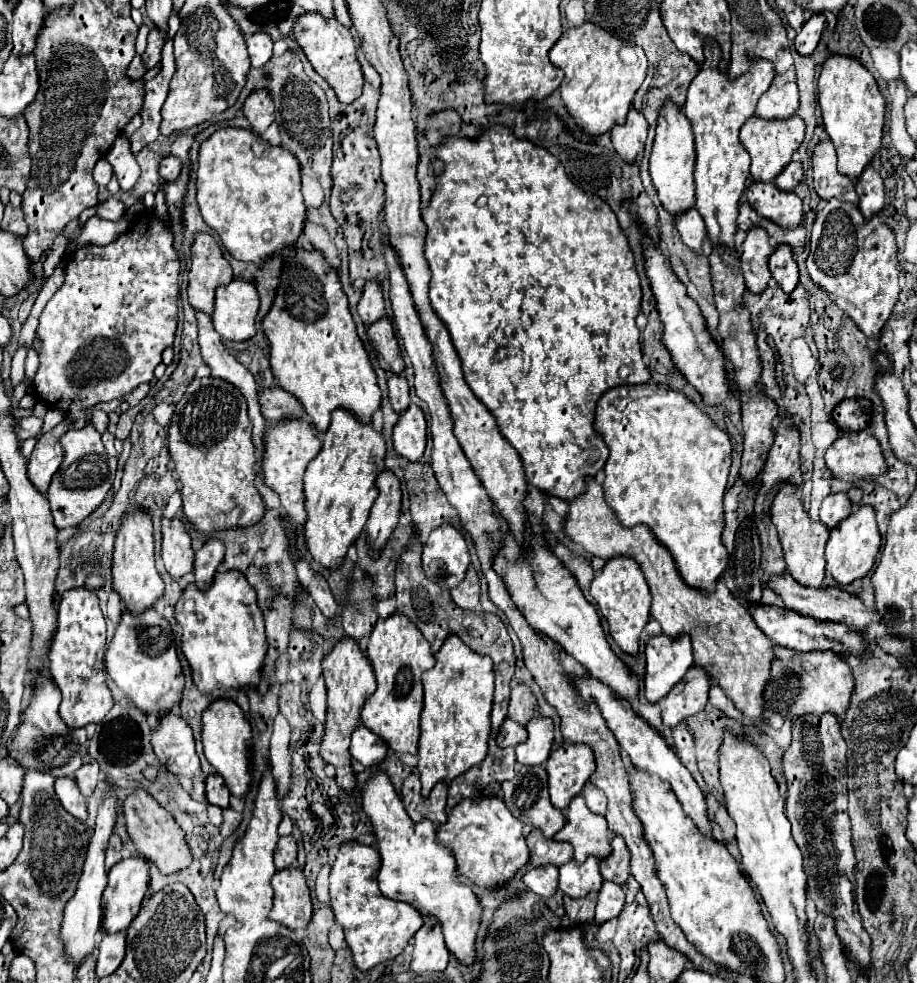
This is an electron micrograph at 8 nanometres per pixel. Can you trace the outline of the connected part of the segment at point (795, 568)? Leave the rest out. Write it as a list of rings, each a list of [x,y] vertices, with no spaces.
[[[781,486],[777,492],[773,506],[771,506],[771,518],[779,534],[779,542],[783,548],[783,558],[787,564],[787,572],[801,584],[801,586],[811,586],[811,588],[821,588],[823,578],[825,578],[825,558],[823,550],[829,538],[829,528],[823,526],[821,522],[809,520],[807,512],[803,510],[801,498],[799,498],[799,488],[797,486]]]

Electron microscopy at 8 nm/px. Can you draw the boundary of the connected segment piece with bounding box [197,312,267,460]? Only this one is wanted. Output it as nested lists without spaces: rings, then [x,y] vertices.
[[[197,312],[197,322],[199,322],[199,346],[201,346],[201,354],[203,354],[205,364],[211,368],[211,374],[213,374],[215,378],[227,380],[229,384],[237,386],[237,388],[241,390],[241,394],[245,396],[247,404],[249,404],[249,418],[251,418],[251,422],[253,422],[255,454],[257,454],[257,458],[261,460],[261,456],[263,456],[263,432],[265,432],[265,426],[267,426],[267,424],[265,424],[265,418],[261,416],[261,408],[259,408],[259,402],[257,402],[257,384],[255,384],[255,378],[253,378],[251,372],[249,372],[243,364],[239,364],[239,362],[229,354],[229,350],[221,344],[221,338],[219,338],[219,334],[215,332],[213,322],[211,322],[211,318],[209,318],[207,314]]]

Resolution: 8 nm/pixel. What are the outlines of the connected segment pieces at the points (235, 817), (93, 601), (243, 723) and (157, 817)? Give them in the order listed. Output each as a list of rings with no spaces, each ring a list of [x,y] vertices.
[[[233,808],[223,810],[223,826],[221,826],[221,836],[223,836],[223,838],[231,836],[231,834],[239,828],[241,820],[243,820],[243,818],[241,818],[241,814],[239,814],[239,812],[235,812]]]
[[[67,590],[59,604],[59,626],[49,650],[49,674],[61,690],[61,718],[69,728],[83,728],[91,722],[99,724],[113,708],[111,690],[105,684],[105,618],[99,608],[99,598],[85,590]]]
[[[231,700],[213,702],[211,708],[203,712],[203,748],[209,764],[225,778],[225,784],[233,796],[243,798],[251,788],[251,768],[249,768],[249,748],[251,748],[251,726],[243,710]]]
[[[137,790],[133,796],[127,796],[123,802],[123,814],[125,814],[125,824],[127,824],[127,834],[139,854],[143,854],[147,860],[151,860],[161,874],[169,876],[175,872],[185,870],[191,866],[191,850],[189,844],[185,842],[185,834],[175,822],[175,818],[165,812],[157,800],[153,800],[145,790]]]

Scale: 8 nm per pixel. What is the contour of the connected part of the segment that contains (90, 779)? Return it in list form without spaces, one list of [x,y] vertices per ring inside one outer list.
[[[95,760],[85,762],[77,772],[75,772],[75,780],[79,784],[79,790],[85,798],[89,798],[95,792],[97,786],[97,774],[99,774],[99,766]]]

